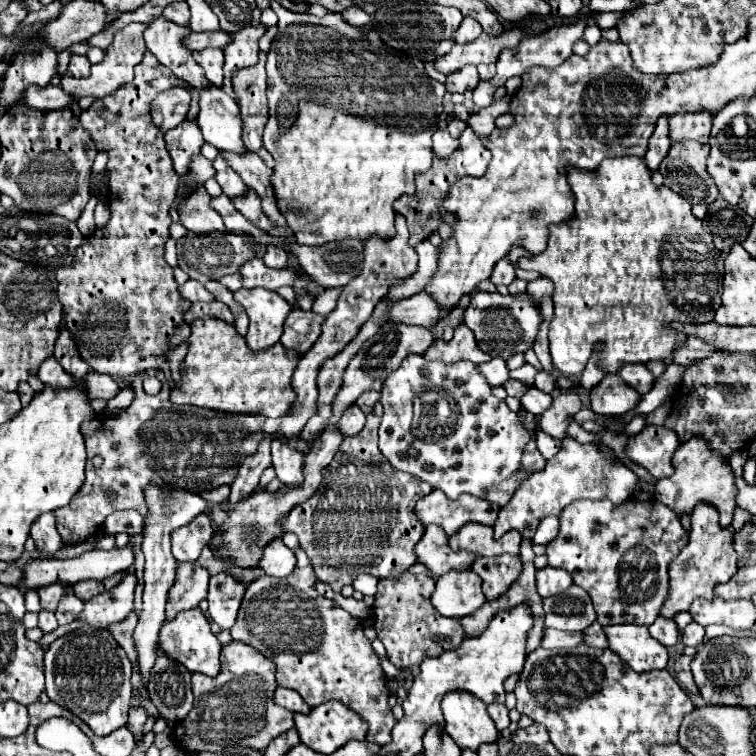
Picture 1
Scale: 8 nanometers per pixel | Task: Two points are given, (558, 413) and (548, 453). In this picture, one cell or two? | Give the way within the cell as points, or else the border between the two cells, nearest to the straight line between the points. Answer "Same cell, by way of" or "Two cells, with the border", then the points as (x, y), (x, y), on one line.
Two cells, with the border (540, 429), (543, 432), (545, 432), (545, 434), (549, 434), (549, 436), (552, 436), (553, 438), (562, 441)

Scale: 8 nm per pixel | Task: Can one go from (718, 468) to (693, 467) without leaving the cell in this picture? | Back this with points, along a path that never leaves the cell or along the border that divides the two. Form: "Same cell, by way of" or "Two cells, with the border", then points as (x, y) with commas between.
Same cell, by way of (697, 468)

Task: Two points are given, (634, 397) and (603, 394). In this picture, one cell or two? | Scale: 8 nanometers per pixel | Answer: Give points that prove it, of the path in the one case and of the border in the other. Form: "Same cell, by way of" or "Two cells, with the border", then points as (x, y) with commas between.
Same cell, by way of (618, 401)

